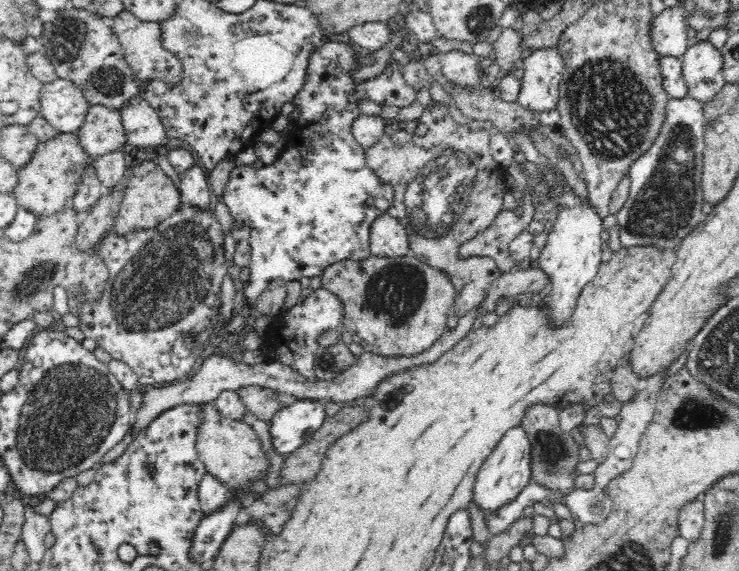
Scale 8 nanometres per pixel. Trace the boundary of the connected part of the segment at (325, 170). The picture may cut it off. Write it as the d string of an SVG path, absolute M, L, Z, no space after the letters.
M326 41L323 43L317 52L314 52L311 57L311 66L309 67L309 80L305 85L305 88L298 94L298 97L293 101L293 104L301 108L302 116L298 121L293 122L293 128L286 138L287 143L282 150L281 155L269 165L266 165L261 168L254 168L252 165L238 164L232 172L230 172L230 178L228 184L224 188L222 194L222 202L228 207L230 214L234 221L241 222L248 226L250 229L249 236L247 241L250 245L250 262L247 264L250 269L250 278L249 281L246 281L242 285L242 298L244 305L239 313L244 320L247 320L242 324L242 335L248 335L253 329L256 323L250 322L251 316L258 316L255 311L256 300L259 298L259 294L264 291L267 284L272 279L285 279L289 280L299 280L302 276L307 276L308 278L312 276L318 276L327 266L334 264L339 260L346 259L361 259L366 258L371 255L369 251L369 228L371 227L372 221L381 214L392 211L392 204L394 202L394 189L390 187L389 184L386 184L376 173L365 163L365 151L364 147L354 139L352 135L352 124L356 121L356 118L360 116L360 112L357 108L357 102L360 99L371 99L375 101L382 107L384 106L394 106L402 109L408 107L417 101L417 92L414 91L414 88L410 87L404 79L402 79L402 73L400 73L400 63L398 60L388 60L386 63L386 70L382 76L377 76L373 80L356 84L352 83L350 79L350 72L358 70L354 63L354 59L357 56L361 56L362 53L359 52L356 54L354 48L346 45L345 43L338 43L333 41Z

